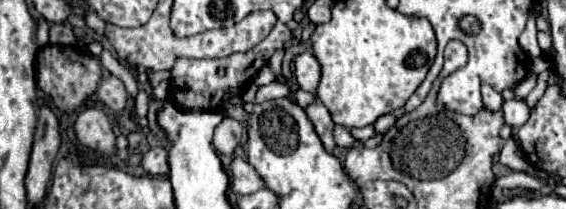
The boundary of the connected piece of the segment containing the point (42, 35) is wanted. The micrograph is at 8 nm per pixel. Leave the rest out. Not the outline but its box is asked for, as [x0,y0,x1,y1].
[36,18,49,47]

